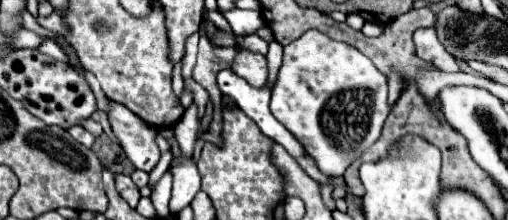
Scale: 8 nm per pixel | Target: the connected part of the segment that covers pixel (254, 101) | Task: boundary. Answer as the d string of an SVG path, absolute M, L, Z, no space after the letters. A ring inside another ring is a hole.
M222 70L220 74L218 74L218 88L220 88L220 92L222 94L226 94L226 96L230 96L230 98L234 98L236 100L236 104L238 104L238 108L244 112L244 114L248 114L248 118L252 118L256 124L258 124L258 128L268 136L268 138L272 138L274 142L278 142L278 144L282 144L286 150L288 150L288 154L290 156L294 156L296 158L296 162L304 168L304 172L310 176L310 178L314 178L316 182L332 182L334 186L342 186L342 184L346 184L344 182L344 178L328 178L328 176L324 176L318 168L316 168L316 164L314 164L314 160L304 152L304 148L300 146L300 142L272 116L272 112L270 112L270 108L268 108L268 102L270 102L270 90L264 86L264 88L254 88L254 86L250 86L246 80L242 80L242 78L236 78L236 74L232 72L232 70Z

